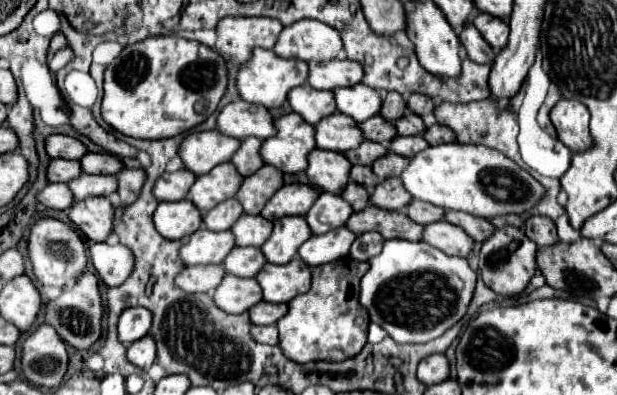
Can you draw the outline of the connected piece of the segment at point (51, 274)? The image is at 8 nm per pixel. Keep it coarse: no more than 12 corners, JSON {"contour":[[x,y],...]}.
{"contour":[[58,219],[32,225],[28,255],[42,285],[86,271],[80,235]]}

